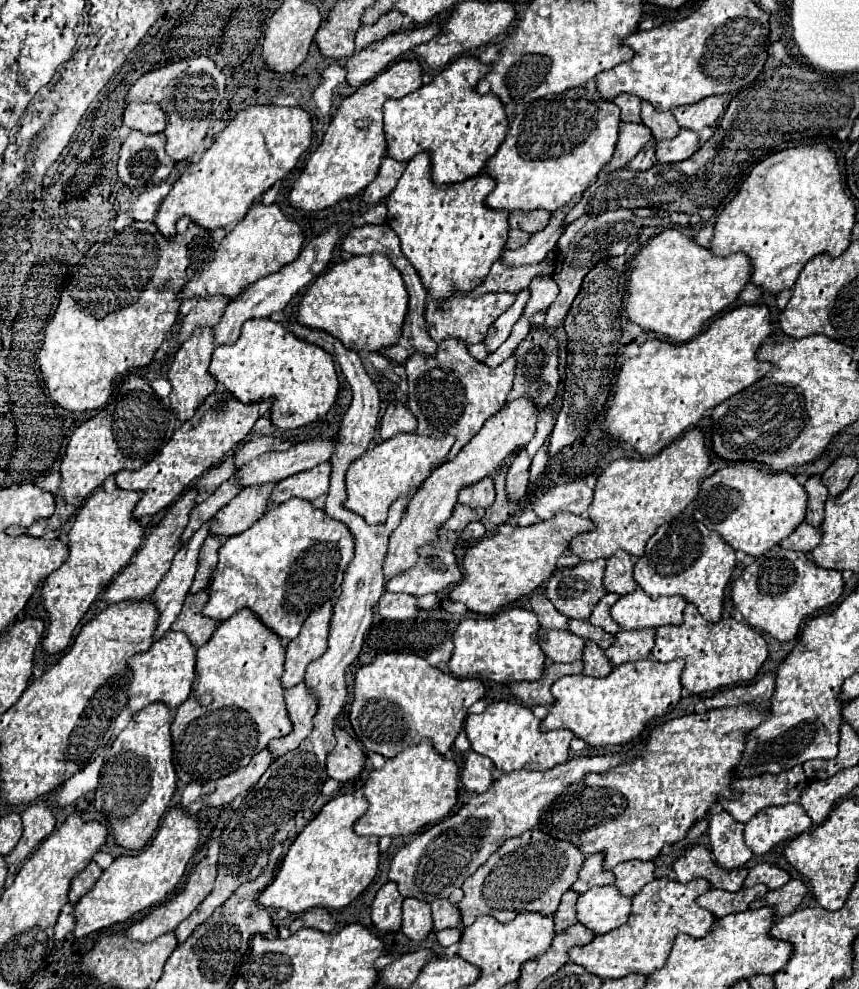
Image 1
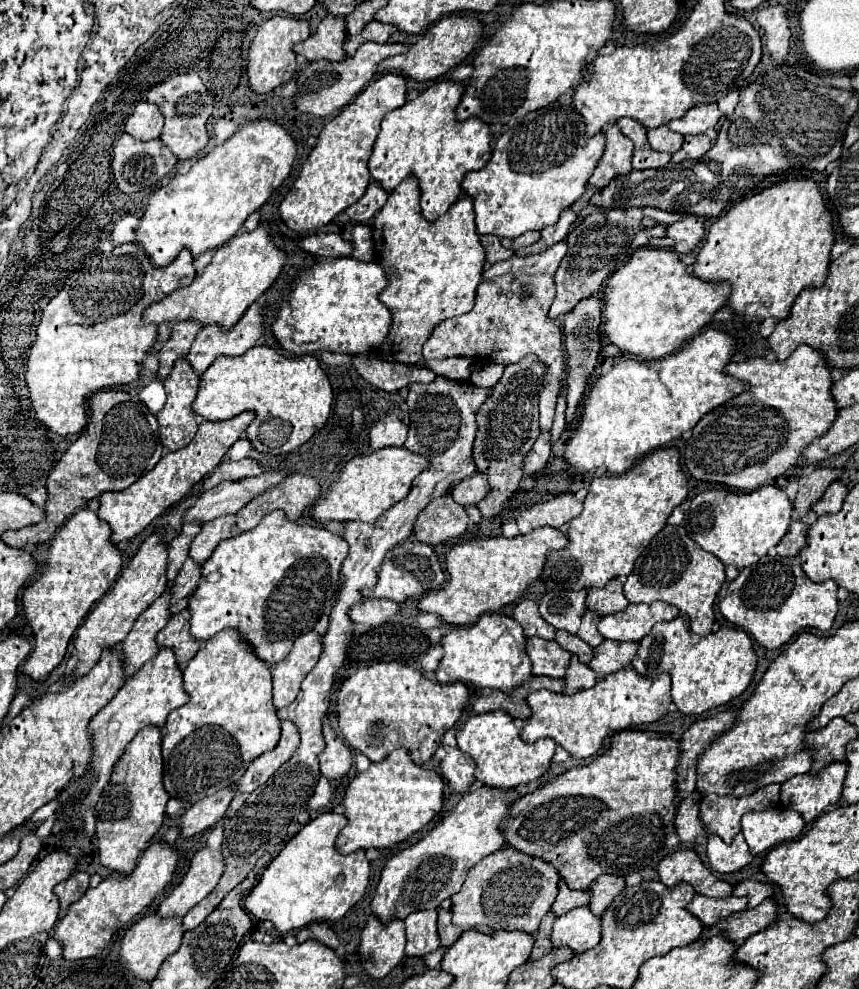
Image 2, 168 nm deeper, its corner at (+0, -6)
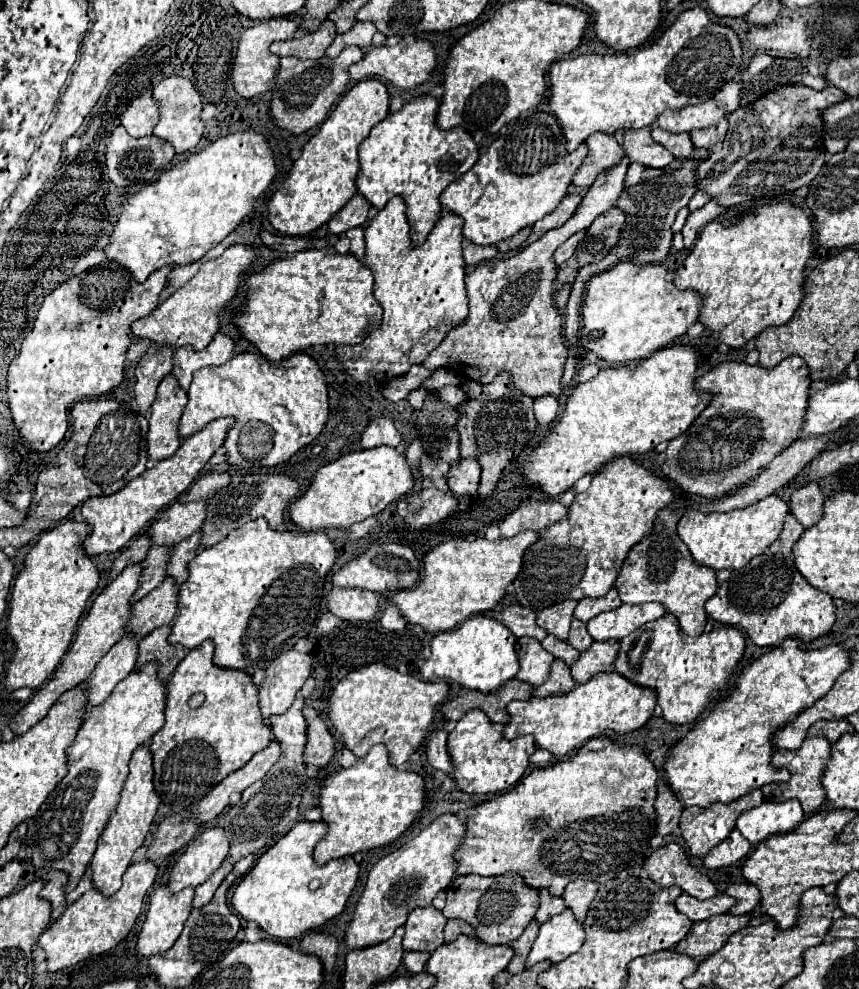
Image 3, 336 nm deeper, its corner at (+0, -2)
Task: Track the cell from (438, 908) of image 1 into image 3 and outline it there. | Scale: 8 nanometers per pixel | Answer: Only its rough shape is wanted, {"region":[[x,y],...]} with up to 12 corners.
{"region":[[447,920],[445,942],[459,934],[475,936],[473,928],[463,920]]}

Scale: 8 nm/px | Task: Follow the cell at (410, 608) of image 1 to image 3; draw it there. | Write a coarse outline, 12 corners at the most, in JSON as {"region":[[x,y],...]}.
{"region":[[333,588],[329,610],[349,622],[369,622],[379,594]]}

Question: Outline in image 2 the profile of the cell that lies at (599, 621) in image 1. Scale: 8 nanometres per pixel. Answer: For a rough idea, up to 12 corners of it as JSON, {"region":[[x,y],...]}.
{"region":[[585,612],[577,636],[591,648],[603,642],[597,614]]}

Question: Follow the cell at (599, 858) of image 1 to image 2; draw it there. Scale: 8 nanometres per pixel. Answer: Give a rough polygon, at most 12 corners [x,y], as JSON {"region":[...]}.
{"region":[[559,882],[559,894],[551,906],[555,916],[587,906],[587,892],[571,892]]}

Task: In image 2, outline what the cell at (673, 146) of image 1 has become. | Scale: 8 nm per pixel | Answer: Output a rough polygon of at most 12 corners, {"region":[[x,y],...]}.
{"region":[[705,134],[685,136],[683,148],[673,154],[673,162],[701,160],[711,148]]}

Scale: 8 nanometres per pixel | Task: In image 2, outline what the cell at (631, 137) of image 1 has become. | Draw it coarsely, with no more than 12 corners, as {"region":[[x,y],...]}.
{"region":[[617,124],[605,130],[605,152],[589,184],[605,188],[631,172],[633,144]]}

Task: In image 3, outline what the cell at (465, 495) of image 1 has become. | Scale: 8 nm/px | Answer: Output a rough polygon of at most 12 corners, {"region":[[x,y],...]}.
{"region":[[475,460],[451,464],[449,488],[457,496],[475,494],[481,466]]}

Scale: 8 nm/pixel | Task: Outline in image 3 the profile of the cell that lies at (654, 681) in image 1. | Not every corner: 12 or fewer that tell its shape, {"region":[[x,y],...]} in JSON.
{"region":[[605,672],[567,694],[513,700],[503,736],[553,756],[641,728],[653,688]]}

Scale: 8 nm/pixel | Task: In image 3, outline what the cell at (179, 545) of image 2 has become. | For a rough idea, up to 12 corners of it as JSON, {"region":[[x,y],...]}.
{"region":[[151,548],[133,602],[145,598],[167,576],[171,548]]}

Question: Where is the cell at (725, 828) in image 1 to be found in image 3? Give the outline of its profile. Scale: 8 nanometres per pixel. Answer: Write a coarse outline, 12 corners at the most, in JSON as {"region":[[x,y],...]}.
{"region":[[737,830],[703,856],[711,870],[745,858],[751,844]]}

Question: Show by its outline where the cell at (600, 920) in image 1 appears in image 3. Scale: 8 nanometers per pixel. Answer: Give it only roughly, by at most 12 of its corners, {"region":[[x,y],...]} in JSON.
{"region":[[565,910],[541,926],[527,956],[557,964],[583,946],[583,924]]}

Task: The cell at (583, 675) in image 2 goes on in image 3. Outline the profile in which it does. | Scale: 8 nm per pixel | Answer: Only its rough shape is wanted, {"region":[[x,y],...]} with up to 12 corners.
{"region":[[555,660],[551,676],[535,696],[565,694],[575,688],[571,668]]}

